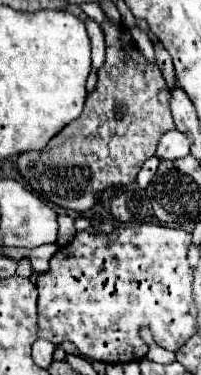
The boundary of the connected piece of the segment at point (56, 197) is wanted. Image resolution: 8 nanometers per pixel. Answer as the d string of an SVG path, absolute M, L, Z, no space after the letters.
M107 20L101 28L107 42L107 58L99 70L97 88L85 100L83 114L65 126L53 140L49 140L43 150L25 152L17 160L19 174L43 200L73 212L87 212L93 208L101 192L109 186L125 186L135 182L143 162L155 154L161 136L169 130L175 130L173 116L169 114L169 90L161 70L143 58L125 26L115 26L111 20Z

